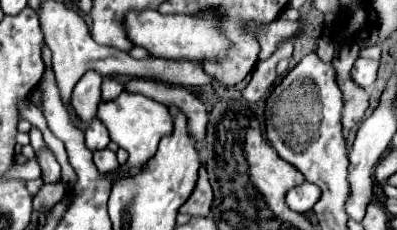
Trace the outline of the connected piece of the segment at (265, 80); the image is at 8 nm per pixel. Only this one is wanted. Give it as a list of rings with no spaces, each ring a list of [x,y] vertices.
[[[285,43],[267,61],[257,63],[257,67],[253,69],[253,77],[251,77],[249,85],[243,89],[243,99],[247,99],[249,103],[257,103],[257,101],[265,99],[271,93],[273,85],[275,85],[275,79],[277,79],[275,67],[277,67],[277,63],[281,59],[291,59],[291,53],[293,53],[293,45]]]

